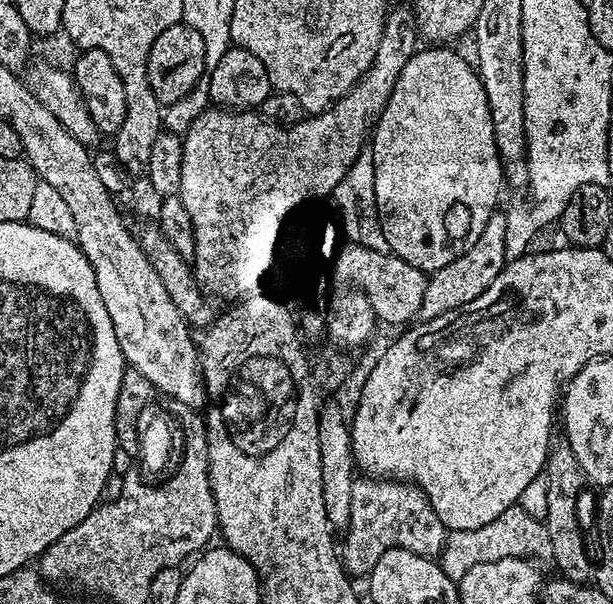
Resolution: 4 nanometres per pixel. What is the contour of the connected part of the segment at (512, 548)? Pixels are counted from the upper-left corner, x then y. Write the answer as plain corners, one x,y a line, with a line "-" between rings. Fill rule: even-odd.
513,506
498,514
494,522
486,522
486,526
478,526
478,530
448,532
438,563
447,576
459,582
470,570
474,570
474,566
482,566
482,562
498,562
502,558
531,558
536,562
551,561
550,534
543,520
532,517
521,506

